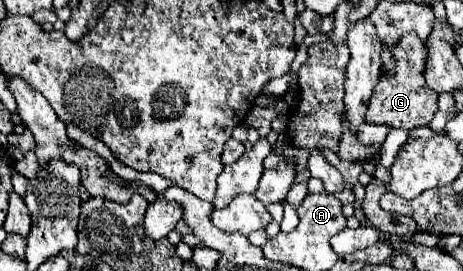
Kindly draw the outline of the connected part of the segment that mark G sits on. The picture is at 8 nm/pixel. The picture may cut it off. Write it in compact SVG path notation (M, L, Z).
M406 33L392 49L396 67L390 75L382 75L370 101L366 103L366 123L380 123L396 129L428 127L434 113L438 111L438 93L430 89L424 81L424 65L428 61L428 51L418 37L418 33Z

